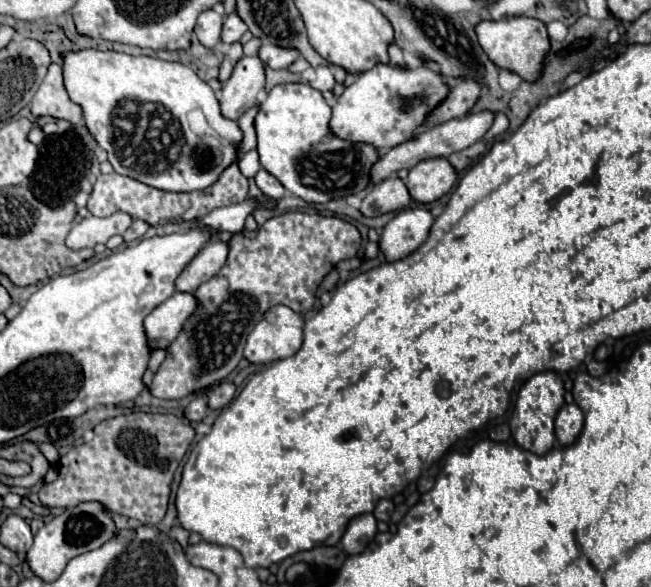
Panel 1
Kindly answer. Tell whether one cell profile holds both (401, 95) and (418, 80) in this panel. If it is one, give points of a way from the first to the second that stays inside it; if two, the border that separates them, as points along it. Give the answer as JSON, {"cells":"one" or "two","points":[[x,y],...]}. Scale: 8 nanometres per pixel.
{"cells":"one","points":[[407,84]]}

